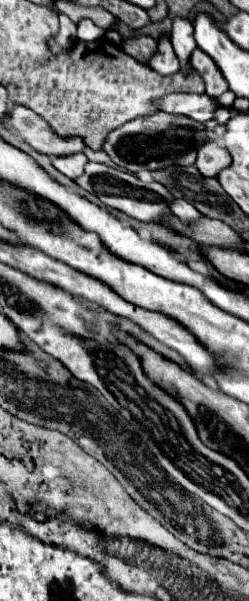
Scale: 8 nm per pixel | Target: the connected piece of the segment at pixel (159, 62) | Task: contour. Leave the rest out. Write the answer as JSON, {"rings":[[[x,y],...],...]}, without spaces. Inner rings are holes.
{"rings":[[[169,36],[159,38],[159,52],[153,56],[151,68],[159,74],[173,74],[175,72],[175,52],[171,48]]]}

